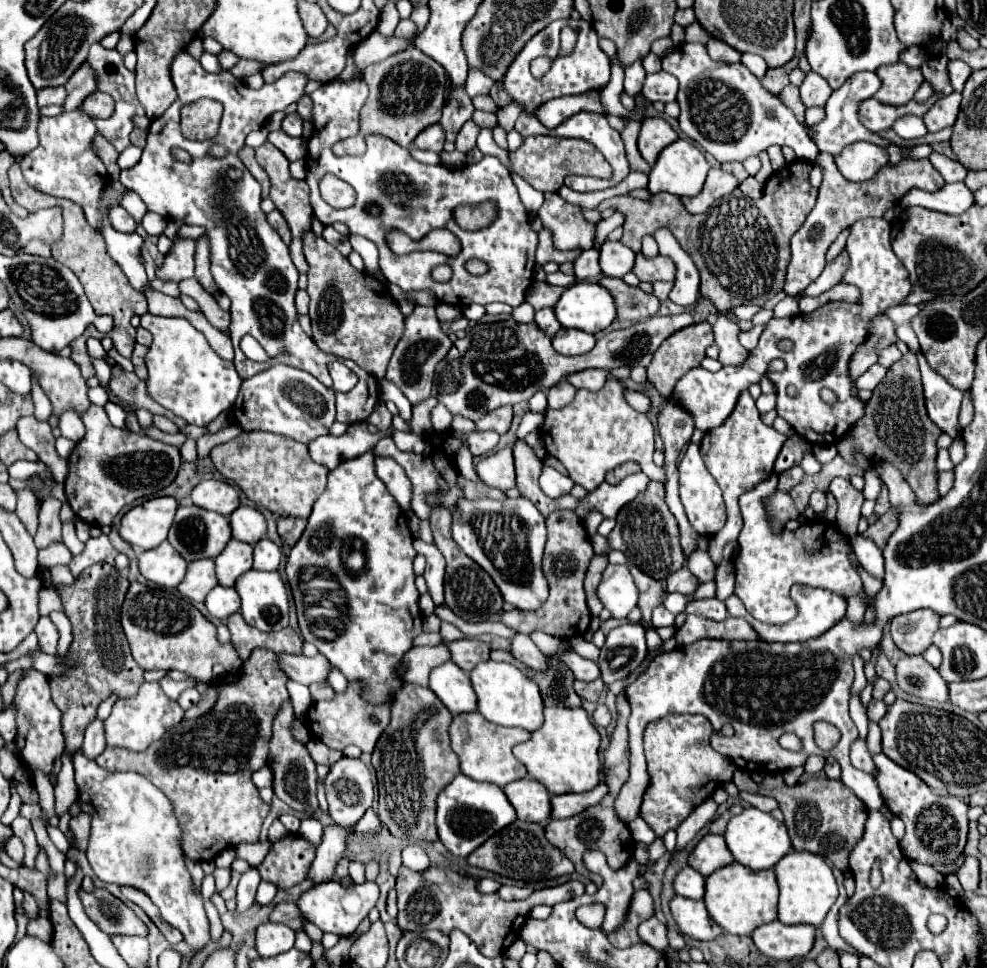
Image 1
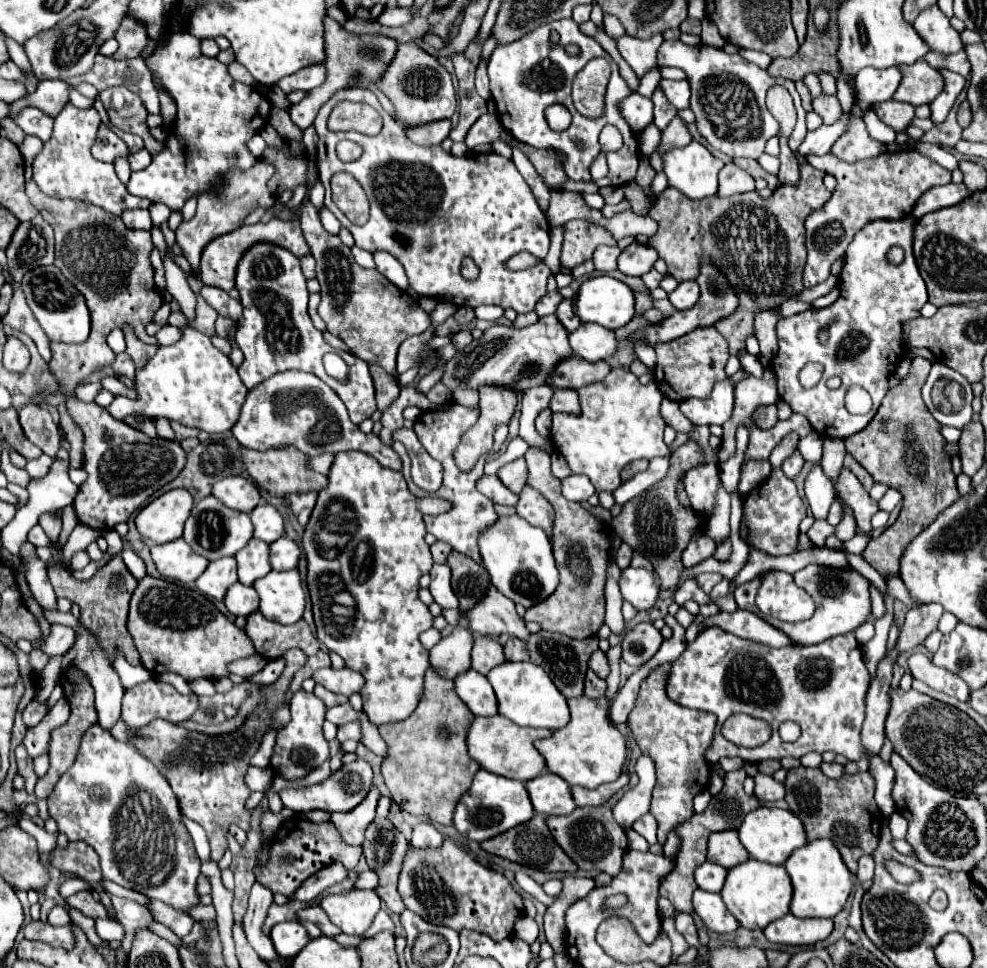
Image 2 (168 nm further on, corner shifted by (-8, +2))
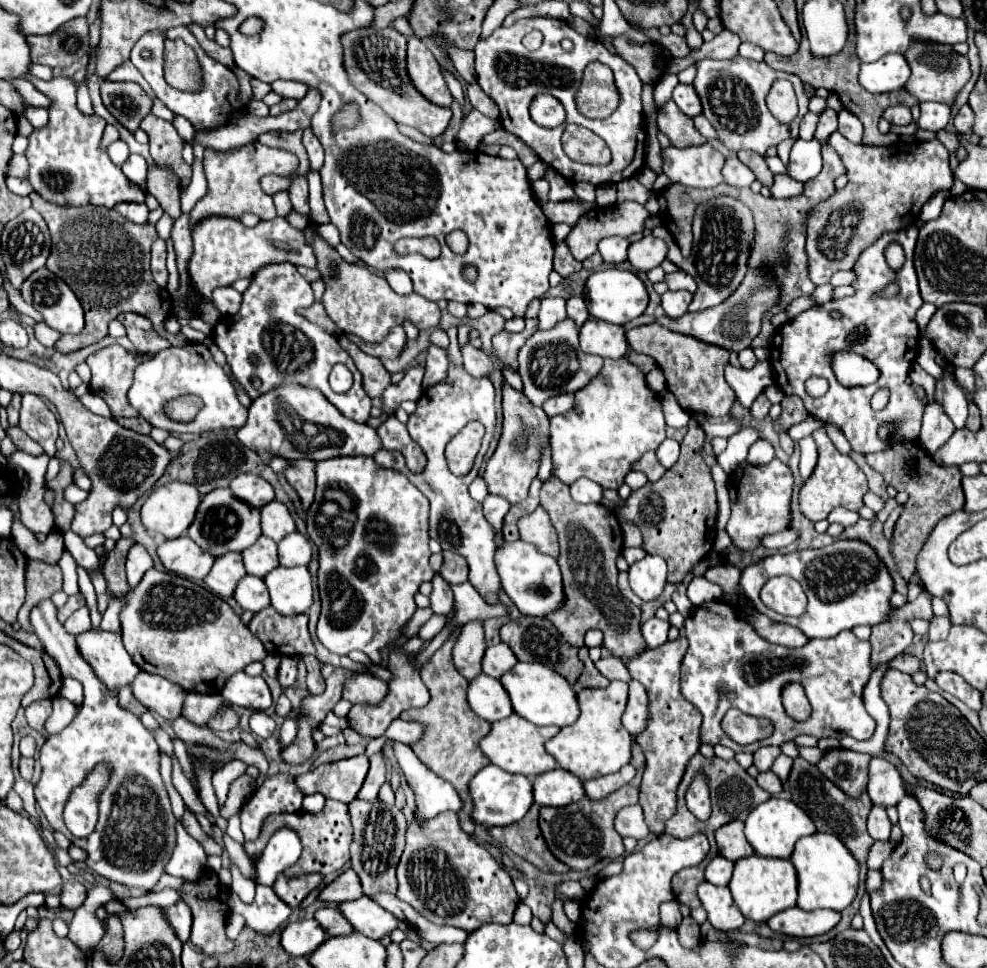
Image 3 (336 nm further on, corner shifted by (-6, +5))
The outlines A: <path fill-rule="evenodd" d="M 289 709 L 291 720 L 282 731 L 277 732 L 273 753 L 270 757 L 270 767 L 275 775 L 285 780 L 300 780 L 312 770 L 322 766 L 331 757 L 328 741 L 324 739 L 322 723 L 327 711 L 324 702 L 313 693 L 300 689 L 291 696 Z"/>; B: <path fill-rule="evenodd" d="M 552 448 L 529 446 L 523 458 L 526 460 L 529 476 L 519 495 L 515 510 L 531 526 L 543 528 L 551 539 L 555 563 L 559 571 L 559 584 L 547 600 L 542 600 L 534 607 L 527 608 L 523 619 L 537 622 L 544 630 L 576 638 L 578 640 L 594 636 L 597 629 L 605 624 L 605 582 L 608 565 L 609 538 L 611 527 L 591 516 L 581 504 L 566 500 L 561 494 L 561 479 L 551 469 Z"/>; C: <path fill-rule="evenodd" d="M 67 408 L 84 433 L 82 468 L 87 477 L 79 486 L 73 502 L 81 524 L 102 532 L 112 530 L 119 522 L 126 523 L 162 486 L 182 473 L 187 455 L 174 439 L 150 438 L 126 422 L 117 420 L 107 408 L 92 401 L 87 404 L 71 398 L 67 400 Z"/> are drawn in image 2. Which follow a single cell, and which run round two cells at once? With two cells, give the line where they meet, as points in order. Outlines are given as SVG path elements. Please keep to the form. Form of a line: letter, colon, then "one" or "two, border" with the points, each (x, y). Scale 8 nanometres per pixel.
A: one
B: two, border (527, 483), (529, 482), (535, 487), (553, 508), (554, 518), (550, 537)
C: one

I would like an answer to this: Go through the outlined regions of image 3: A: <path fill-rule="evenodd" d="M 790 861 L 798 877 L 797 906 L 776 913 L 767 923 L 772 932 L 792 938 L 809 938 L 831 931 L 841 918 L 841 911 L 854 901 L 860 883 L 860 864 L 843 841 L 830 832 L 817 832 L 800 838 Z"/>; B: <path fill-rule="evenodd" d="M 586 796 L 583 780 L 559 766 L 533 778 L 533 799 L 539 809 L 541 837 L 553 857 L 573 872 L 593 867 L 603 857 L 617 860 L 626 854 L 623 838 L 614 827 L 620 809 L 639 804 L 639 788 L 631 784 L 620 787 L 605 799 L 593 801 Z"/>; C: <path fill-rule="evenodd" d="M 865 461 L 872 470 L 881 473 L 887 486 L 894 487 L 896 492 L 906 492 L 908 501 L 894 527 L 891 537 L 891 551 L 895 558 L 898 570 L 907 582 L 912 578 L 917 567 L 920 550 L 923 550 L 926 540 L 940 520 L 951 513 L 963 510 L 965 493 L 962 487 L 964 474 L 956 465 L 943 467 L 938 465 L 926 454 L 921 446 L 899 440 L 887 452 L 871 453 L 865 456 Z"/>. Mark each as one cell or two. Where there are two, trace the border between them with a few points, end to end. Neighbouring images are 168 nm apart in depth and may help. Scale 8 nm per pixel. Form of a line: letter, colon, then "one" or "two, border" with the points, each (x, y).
A: two, border (796, 906), (806, 910), (830, 909), (840, 912)
B: two, border (585, 797), (563, 806), (541, 806)
C: one

